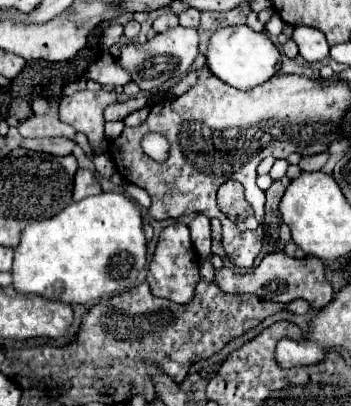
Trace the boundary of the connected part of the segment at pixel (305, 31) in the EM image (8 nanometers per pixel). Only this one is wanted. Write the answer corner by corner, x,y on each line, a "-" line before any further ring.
294,26
294,34
292,40
298,44
300,48
300,56
306,62
320,62
328,56
328,42
324,38
324,34
316,28
310,26

